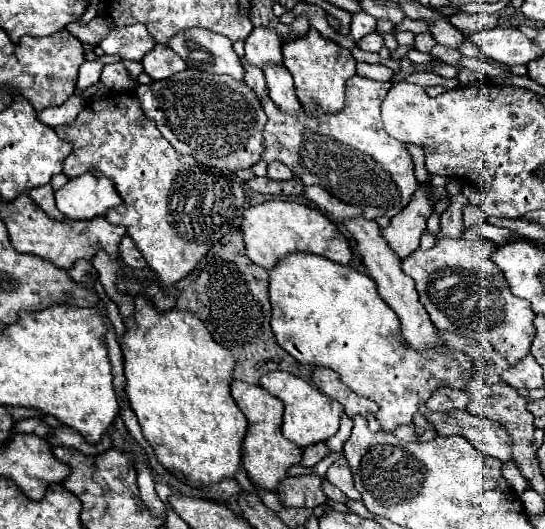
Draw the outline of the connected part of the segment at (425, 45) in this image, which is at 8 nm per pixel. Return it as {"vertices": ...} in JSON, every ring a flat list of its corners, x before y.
{"vertices":[[429,32,420,33,414,39,415,49,421,52,430,52,435,44,436,41]]}

